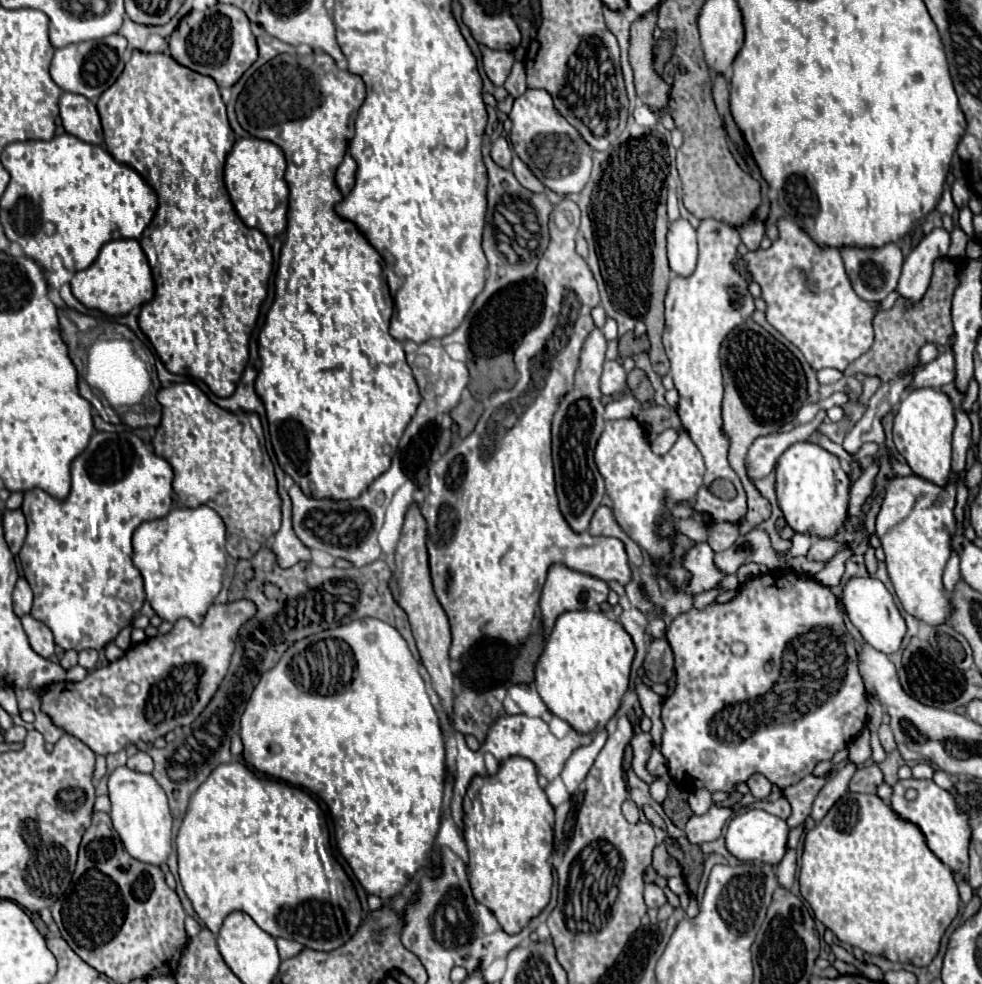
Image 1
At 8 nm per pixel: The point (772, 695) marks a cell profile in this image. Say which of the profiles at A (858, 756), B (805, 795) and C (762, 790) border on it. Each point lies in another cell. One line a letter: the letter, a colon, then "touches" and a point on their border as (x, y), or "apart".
A: touches (856, 736)
B: touches (797, 781)
C: touches (762, 775)

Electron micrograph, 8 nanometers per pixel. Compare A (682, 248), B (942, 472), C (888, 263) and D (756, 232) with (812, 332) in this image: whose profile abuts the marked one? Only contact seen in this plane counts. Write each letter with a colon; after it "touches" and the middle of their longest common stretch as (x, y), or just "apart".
A: apart
B: apart
C: touches (851, 284)
D: touches (752, 250)

